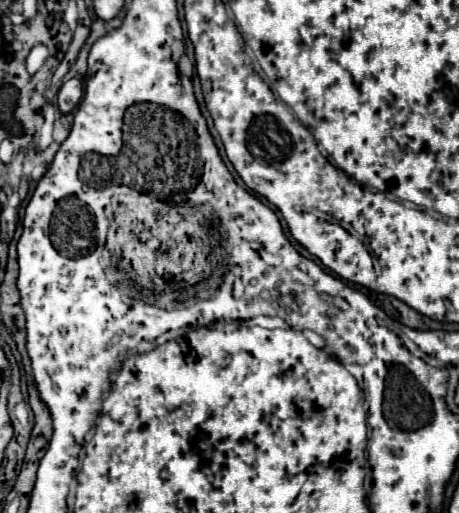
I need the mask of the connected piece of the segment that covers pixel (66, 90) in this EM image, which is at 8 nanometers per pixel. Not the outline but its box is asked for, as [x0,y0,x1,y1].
[57,78,83,114]

